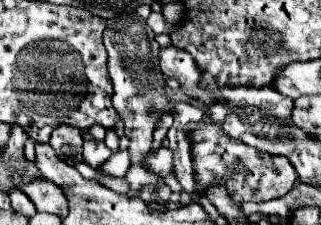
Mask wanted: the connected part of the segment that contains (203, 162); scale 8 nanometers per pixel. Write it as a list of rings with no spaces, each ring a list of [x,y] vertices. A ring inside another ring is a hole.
[[[217,123],[197,127],[195,131],[189,131],[189,137],[191,137],[191,159],[199,195],[205,195],[205,189],[209,185],[225,185],[225,189],[229,189],[231,193],[229,197],[233,197],[233,201],[237,203],[245,201],[263,203],[283,197],[293,189],[297,171],[293,169],[289,159],[257,151],[243,141],[235,141]]]

